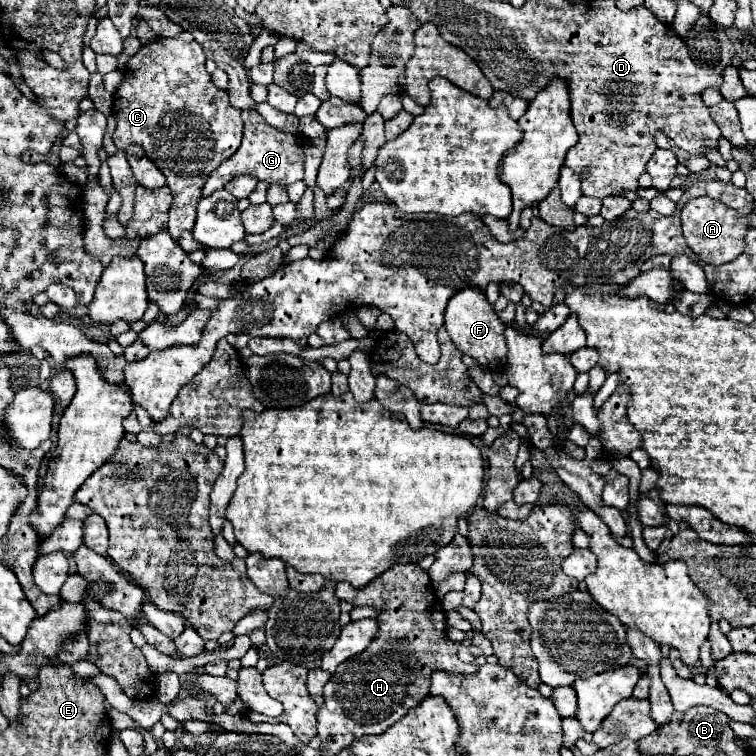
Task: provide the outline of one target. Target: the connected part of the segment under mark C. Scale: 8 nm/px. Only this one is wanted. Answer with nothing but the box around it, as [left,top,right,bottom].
[114,33,242,239]

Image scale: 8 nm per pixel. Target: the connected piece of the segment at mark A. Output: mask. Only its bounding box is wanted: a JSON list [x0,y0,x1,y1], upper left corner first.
[682,197,746,265]

